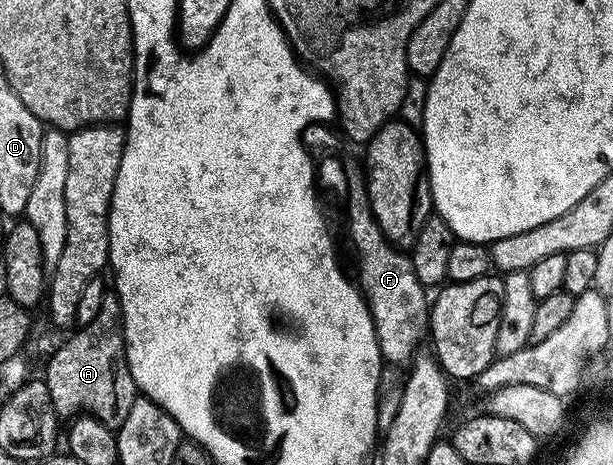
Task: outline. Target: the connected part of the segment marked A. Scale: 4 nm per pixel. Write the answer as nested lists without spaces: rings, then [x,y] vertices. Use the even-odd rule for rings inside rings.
[[[107,295],[96,320],[81,326],[70,336],[52,353],[44,374],[48,395],[52,395],[59,418],[89,415],[116,431],[124,419],[128,419],[128,411],[132,411],[140,397],[126,354],[126,326],[122,323],[121,301],[117,296]]]

